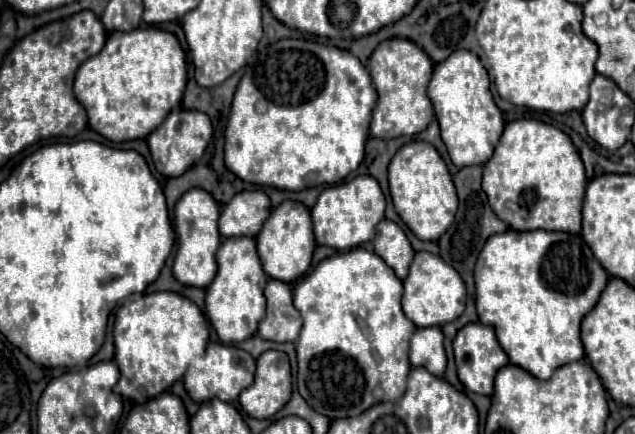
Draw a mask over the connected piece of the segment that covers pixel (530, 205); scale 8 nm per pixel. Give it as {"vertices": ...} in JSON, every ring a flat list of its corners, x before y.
{"vertices":[[537,120,507,124,495,154,483,166,483,190,491,200,491,208,513,230,541,228,579,234,585,188,585,168,569,136]]}

